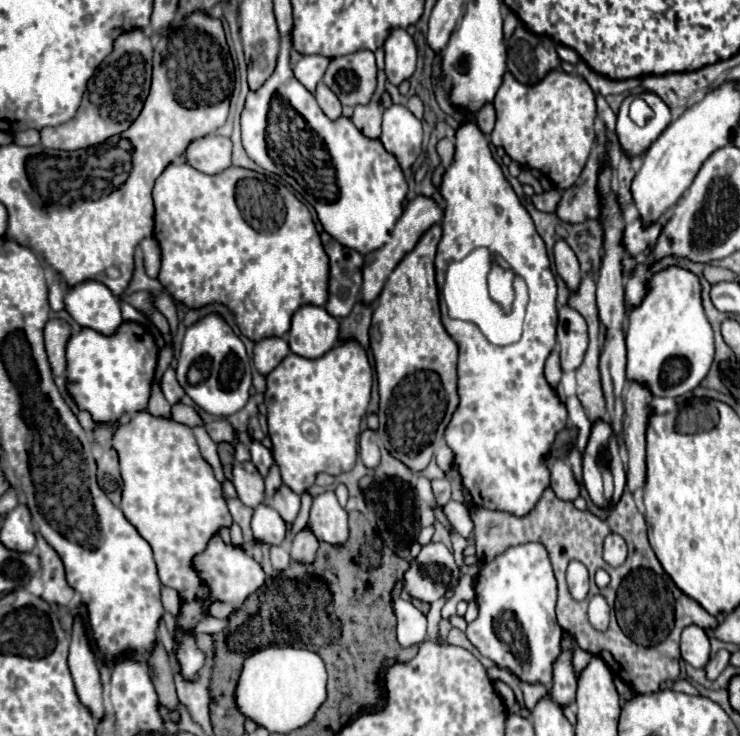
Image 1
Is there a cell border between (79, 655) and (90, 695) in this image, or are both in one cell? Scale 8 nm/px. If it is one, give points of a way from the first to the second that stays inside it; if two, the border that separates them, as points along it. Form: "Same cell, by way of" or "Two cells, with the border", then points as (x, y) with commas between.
Same cell, by way of (79, 675)

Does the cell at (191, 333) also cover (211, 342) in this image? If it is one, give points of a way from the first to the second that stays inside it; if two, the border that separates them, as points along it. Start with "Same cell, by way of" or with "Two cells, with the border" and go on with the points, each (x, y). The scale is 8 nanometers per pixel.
Same cell, by way of (208, 333)

